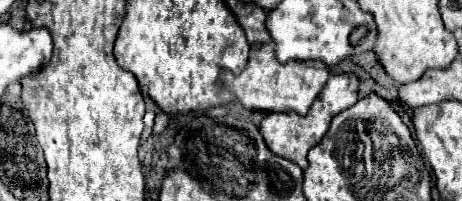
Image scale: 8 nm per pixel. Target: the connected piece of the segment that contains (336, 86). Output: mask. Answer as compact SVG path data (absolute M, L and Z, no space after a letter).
M340 73L340 75L332 75L324 89L320 91L318 99L314 99L308 115L298 115L292 111L284 111L284 113L268 113L262 123L260 123L260 133L266 141L266 145L276 151L278 155L298 163L302 169L308 167L308 151L320 143L320 139L326 135L330 121L336 117L336 113L352 107L358 101L358 87L360 87L360 79L354 73Z

